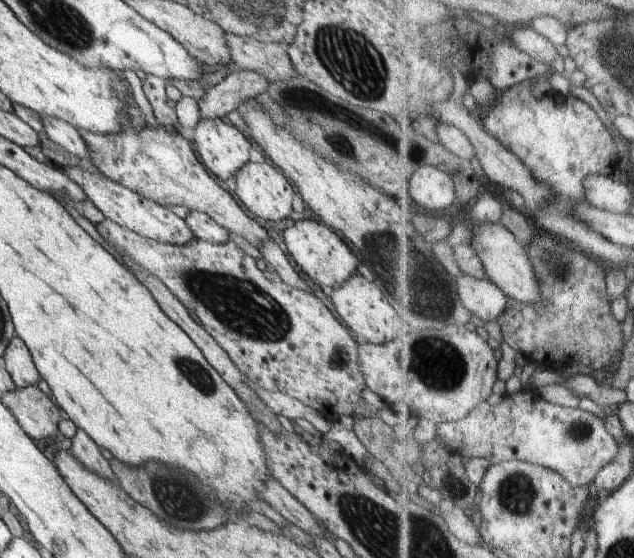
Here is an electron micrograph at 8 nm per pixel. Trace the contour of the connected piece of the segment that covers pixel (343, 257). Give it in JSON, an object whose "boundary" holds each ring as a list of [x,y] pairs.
{"boundary":[[[305,219],[295,221],[284,230],[285,246],[297,266],[321,288],[338,289],[348,278],[358,273],[359,258],[351,248],[325,223]]]}

